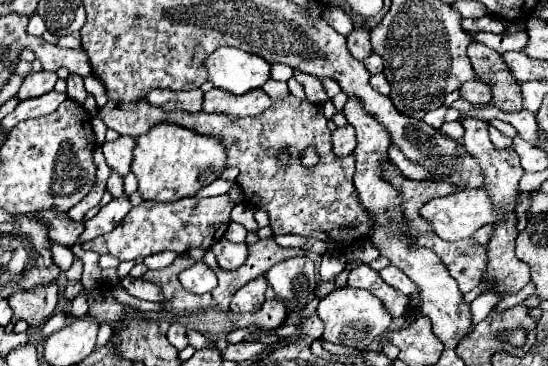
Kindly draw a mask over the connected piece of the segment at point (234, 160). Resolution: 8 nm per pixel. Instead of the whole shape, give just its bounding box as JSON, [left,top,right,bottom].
[98,93,370,241]

